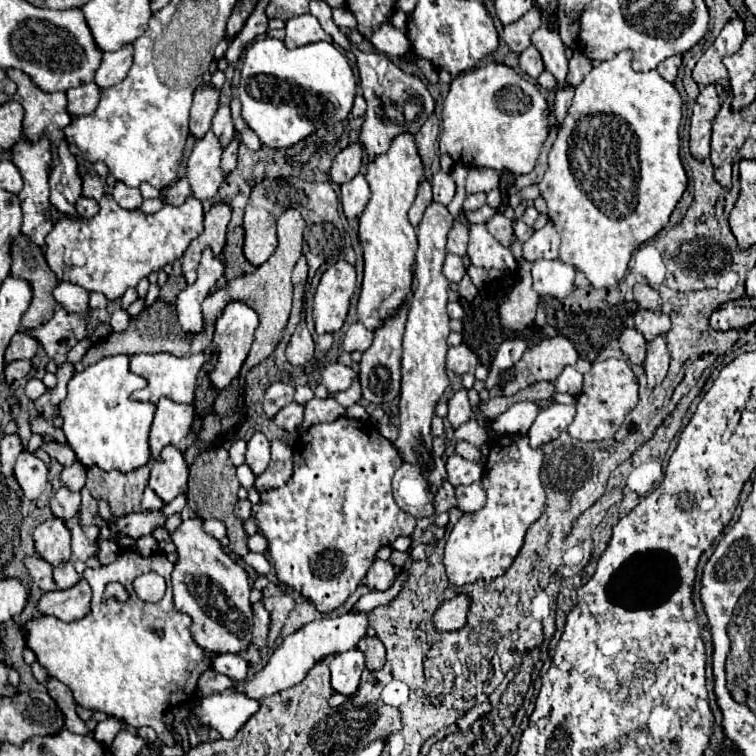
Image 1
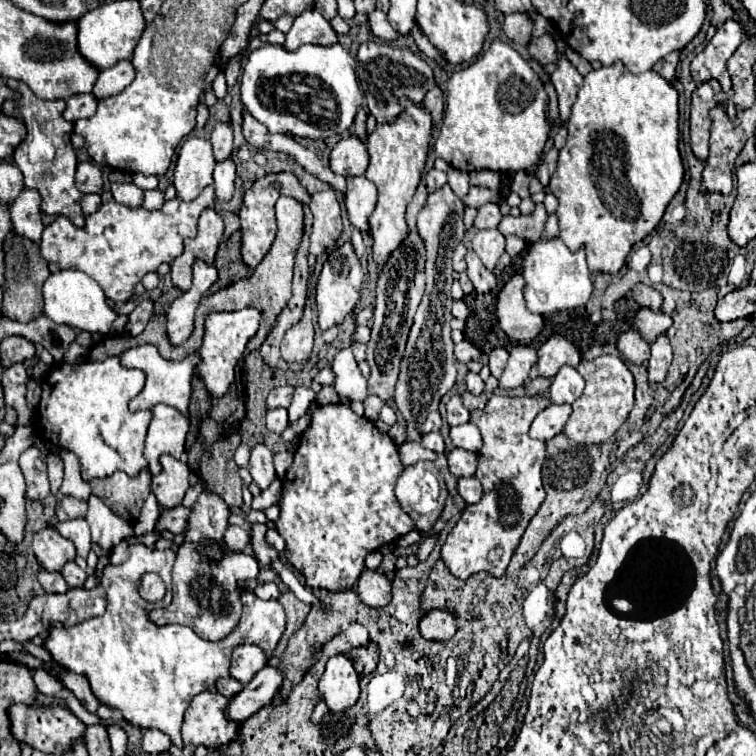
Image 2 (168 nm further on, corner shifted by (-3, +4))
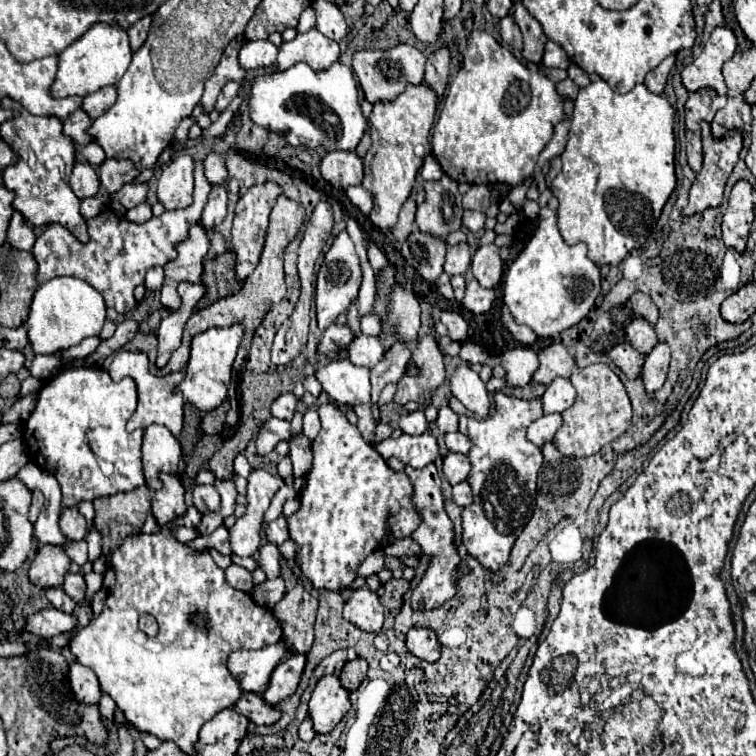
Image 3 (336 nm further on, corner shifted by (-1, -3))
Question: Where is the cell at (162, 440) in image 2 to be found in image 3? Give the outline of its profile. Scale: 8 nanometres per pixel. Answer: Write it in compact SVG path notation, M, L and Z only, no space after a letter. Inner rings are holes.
M151 425L143 437L143 473L147 487L157 491L161 487L159 473L175 473L181 459L179 441L163 425Z

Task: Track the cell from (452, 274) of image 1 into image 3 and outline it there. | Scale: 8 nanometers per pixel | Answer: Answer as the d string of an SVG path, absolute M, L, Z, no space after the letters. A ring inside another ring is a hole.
M457 243L447 249L445 273L447 275L465 275L471 265L471 251L467 243Z

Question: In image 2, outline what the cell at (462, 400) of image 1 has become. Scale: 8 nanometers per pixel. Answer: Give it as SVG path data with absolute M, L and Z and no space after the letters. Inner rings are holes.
M459 394L451 396L451 400L447 402L447 422L449 426L459 426L459 424L465 424L469 422L469 410L463 406L463 400Z

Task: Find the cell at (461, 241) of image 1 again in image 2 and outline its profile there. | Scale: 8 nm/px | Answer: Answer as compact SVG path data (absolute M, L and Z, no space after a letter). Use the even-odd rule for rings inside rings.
M467 250L465 260L467 260L467 274L469 274L469 278L471 278L477 292L489 292L497 286L497 280L493 276L493 272L489 272L481 264L481 260L477 258L477 254L473 250Z

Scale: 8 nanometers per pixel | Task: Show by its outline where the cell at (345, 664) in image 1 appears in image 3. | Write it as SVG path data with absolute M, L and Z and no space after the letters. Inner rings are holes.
M325 675L313 689L309 701L309 717L315 733L331 733L333 727L351 709L349 693L341 687L335 675Z

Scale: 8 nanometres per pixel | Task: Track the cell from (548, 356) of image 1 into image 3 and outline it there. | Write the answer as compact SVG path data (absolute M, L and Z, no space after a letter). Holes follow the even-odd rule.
M553 343L539 353L539 369L533 373L535 383L549 385L555 377L569 377L575 369L575 359L561 343Z

